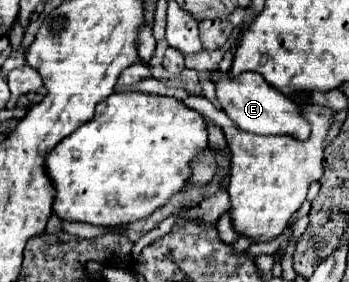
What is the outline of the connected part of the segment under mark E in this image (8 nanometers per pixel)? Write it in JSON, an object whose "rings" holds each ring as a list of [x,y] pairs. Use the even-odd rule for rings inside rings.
{"rings":[[[212,70],[208,72],[210,82],[216,86],[216,98],[228,118],[242,130],[254,134],[290,134],[294,138],[306,140],[310,134],[308,122],[300,116],[300,108],[284,94],[280,94],[274,86],[266,84],[266,80],[254,72],[244,72],[240,76],[232,76],[230,72]]]}

